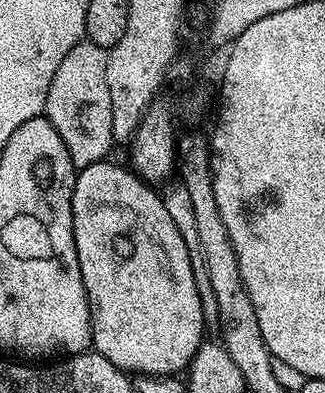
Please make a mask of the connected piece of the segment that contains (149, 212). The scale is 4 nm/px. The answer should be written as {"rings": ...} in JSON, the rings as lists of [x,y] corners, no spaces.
{"rings":[[[109,162],[92,163],[89,167],[80,168],[77,171],[77,180],[73,186],[73,240],[77,250],[81,280],[85,286],[85,296],[89,298],[89,317],[93,324],[91,347],[96,354],[107,357],[107,361],[111,361],[126,373],[173,377],[188,368],[198,347],[206,338],[205,315],[207,315],[207,309],[201,304],[201,294],[197,292],[197,278],[193,276],[189,250],[179,233],[179,229],[175,229],[175,221],[171,221],[171,213],[167,213],[164,198],[160,194],[156,195],[153,192],[156,190],[144,179],[133,174],[128,166],[116,167],[115,164]]]}

